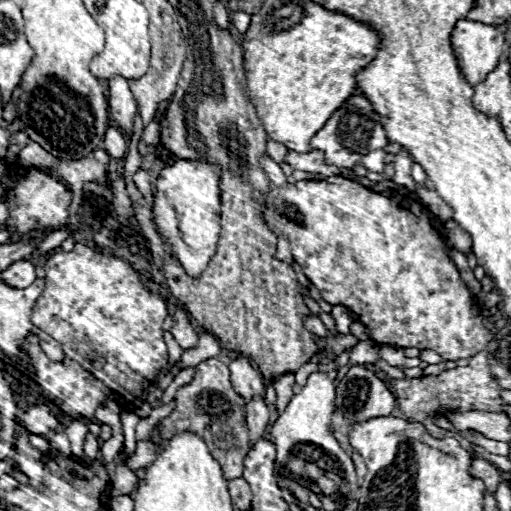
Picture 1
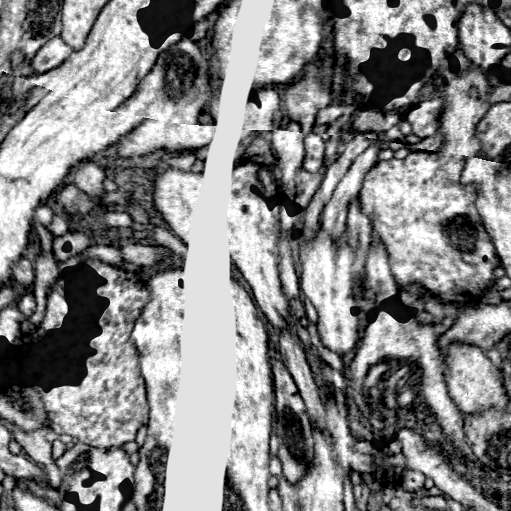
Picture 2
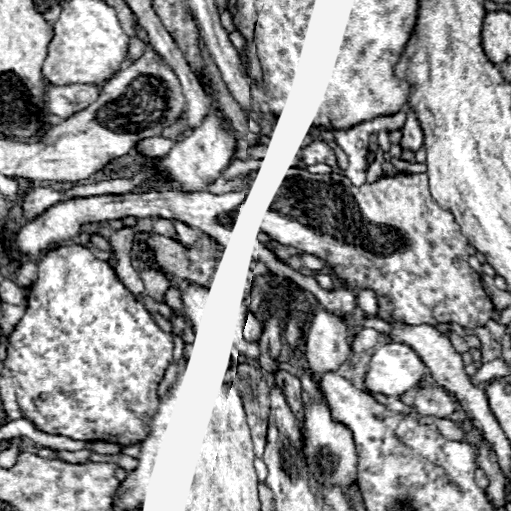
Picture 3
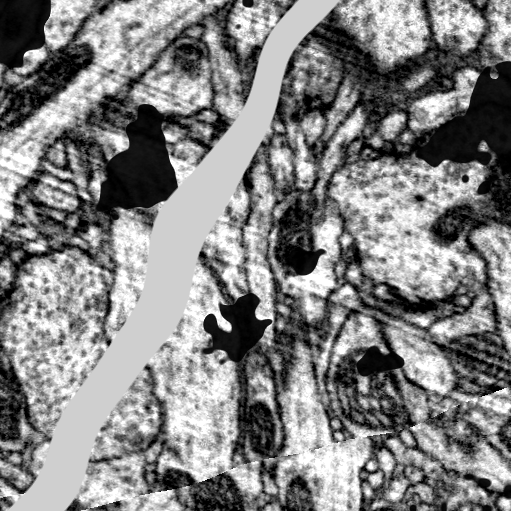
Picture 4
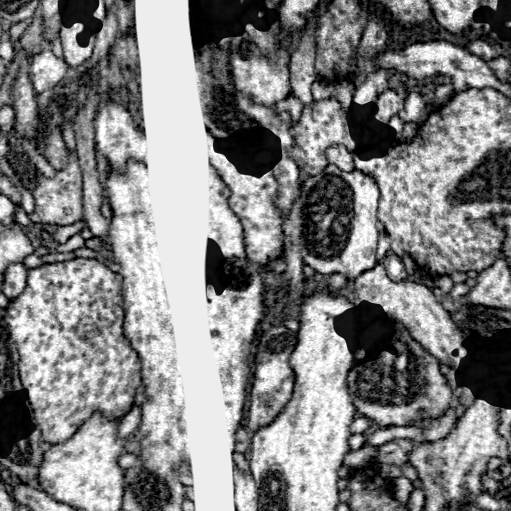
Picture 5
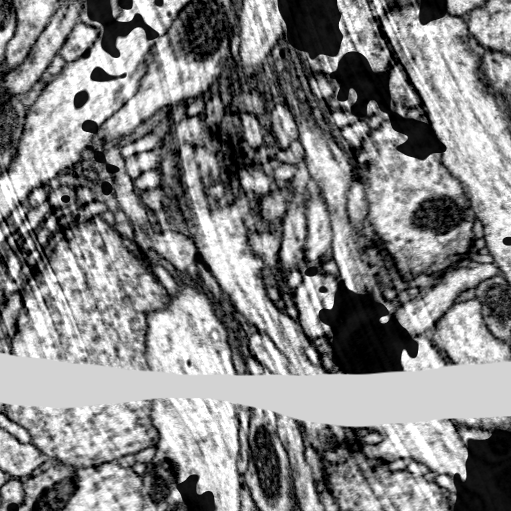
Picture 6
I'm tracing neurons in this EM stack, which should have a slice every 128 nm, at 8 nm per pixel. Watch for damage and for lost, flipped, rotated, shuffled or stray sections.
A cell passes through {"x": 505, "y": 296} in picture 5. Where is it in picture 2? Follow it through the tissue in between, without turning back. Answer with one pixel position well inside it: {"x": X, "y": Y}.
{"x": 488, "y": 325}

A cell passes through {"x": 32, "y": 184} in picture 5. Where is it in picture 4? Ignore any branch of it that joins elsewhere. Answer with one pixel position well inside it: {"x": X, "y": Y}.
{"x": 47, "y": 190}

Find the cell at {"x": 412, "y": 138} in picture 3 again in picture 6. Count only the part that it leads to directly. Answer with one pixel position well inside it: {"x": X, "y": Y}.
{"x": 402, "y": 90}

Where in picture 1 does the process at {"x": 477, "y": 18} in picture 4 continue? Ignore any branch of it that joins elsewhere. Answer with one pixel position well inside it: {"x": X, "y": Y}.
{"x": 479, "y": 46}

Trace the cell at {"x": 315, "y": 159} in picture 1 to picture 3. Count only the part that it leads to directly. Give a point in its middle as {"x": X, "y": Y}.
{"x": 320, "y": 153}

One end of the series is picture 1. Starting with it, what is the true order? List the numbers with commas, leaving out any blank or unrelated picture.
1, 3, 6, 2, 4, 5

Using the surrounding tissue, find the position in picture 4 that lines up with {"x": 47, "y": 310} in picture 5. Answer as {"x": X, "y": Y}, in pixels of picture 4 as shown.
{"x": 36, "y": 307}

